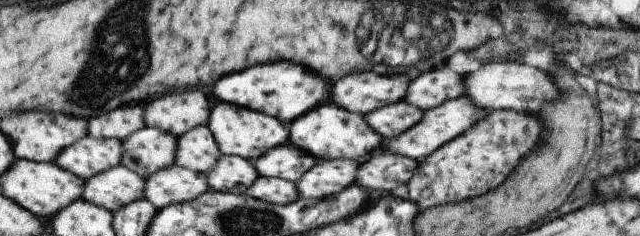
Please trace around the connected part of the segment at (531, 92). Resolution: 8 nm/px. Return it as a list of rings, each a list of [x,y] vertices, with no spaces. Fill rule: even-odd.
[[[493,62],[483,65],[479,70],[463,75],[466,87],[465,96],[469,96],[481,109],[527,111],[535,113],[551,101],[561,99],[561,91],[555,87],[553,79],[543,71],[529,67],[525,63]]]

